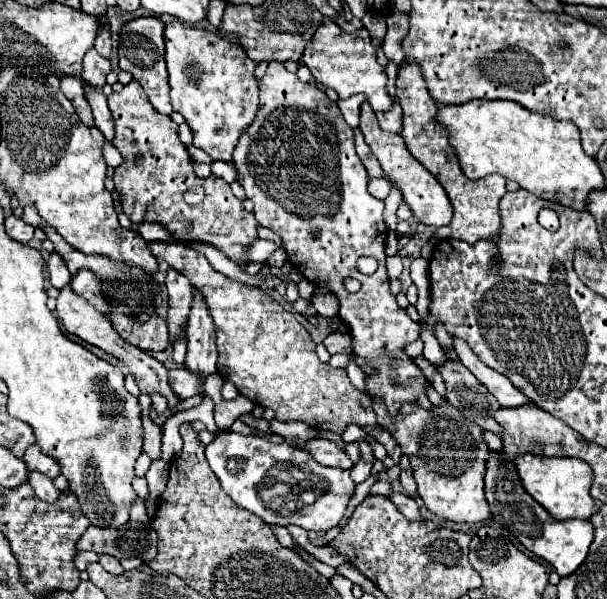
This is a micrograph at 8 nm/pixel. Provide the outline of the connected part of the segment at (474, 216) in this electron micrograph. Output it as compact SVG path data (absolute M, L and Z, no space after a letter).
M406 63L398 69L396 79L396 99L402 105L404 117L402 117L402 139L408 147L408 151L440 181L440 185L446 189L448 199L454 207L454 217L446 227L438 227L436 235L440 239L460 239L466 243L476 243L480 239L492 239L496 231L500 231L500 215L498 215L498 203L506 193L506 179L500 175L488 175L480 181L470 181L464 177L456 155L448 143L448 133L440 129L440 125L434 121L436 115L436 103L430 97L426 83L420 75L420 67Z

